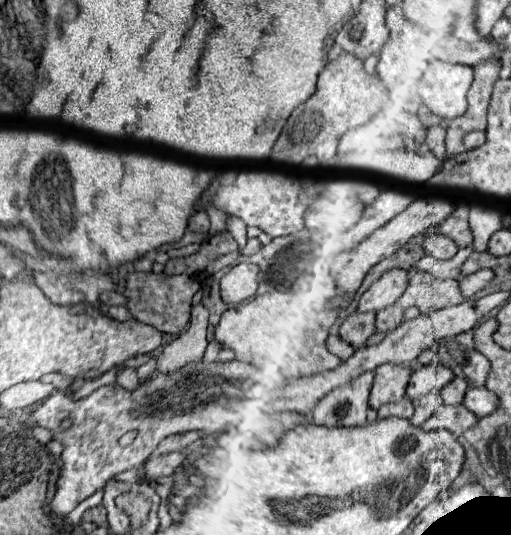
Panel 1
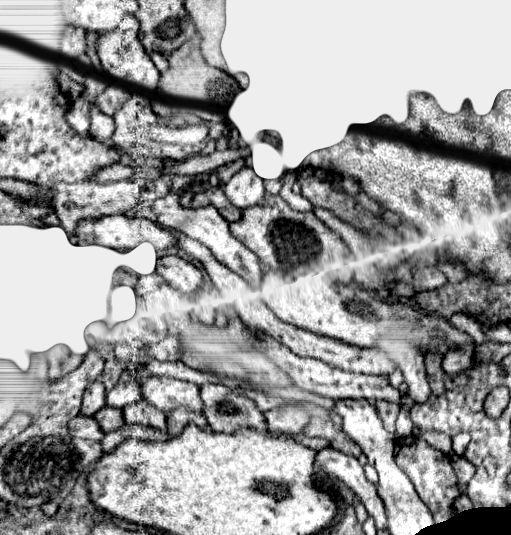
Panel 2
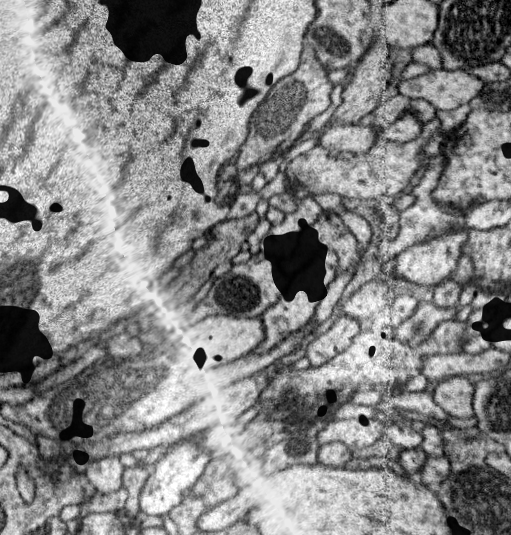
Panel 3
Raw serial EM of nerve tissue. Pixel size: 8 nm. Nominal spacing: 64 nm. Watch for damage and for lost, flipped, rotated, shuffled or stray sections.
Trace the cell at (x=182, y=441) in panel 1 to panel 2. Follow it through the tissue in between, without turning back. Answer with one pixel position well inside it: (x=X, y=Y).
(x=389, y=413)

